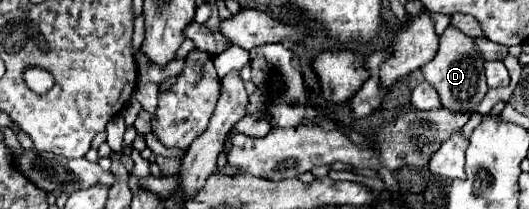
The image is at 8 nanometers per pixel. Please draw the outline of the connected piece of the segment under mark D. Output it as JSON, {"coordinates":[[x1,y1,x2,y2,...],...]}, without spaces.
{"coordinates":[[455,27,445,29,445,33,441,35,437,55,427,65,423,65,421,71,425,75,425,81,431,83,431,87,435,87,435,91,439,93,441,107,451,109,455,113,471,113,489,89,485,83,481,53,475,49,473,39]]}

